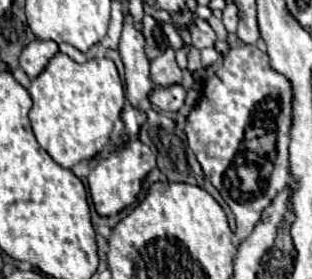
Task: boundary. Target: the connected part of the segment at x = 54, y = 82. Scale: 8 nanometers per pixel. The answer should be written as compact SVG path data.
M64 53L50 59L46 69L32 79L28 93L34 101L28 119L36 141L64 169L102 153L126 101L124 85L112 59L102 57L76 63Z

